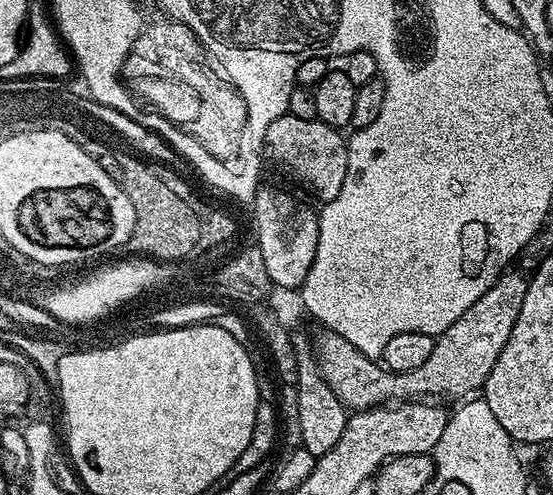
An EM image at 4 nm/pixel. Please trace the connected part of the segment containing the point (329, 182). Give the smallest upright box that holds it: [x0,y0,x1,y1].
[262,113,347,203]

